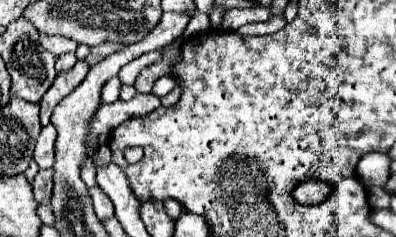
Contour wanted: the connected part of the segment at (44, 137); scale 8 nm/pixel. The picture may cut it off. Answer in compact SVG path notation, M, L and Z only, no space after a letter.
M47 124L39 138L37 138L37 144L35 144L35 152L33 152L33 158L35 162L39 164L39 168L53 168L53 160L55 160L55 136L57 136L57 130L53 124Z

